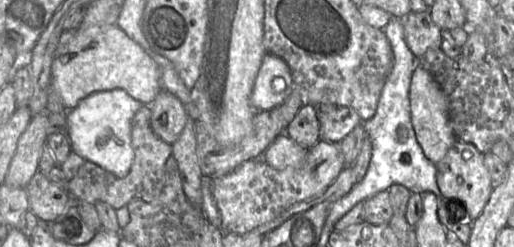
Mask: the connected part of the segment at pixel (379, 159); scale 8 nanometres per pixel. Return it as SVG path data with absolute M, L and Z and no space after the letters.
M392 17L383 28L393 54L393 65L383 87L375 115L362 122L366 136L372 142L372 155L364 178L346 195L337 200L325 221L326 226L334 230L334 225L357 203L364 202L381 191L388 191L391 185L405 186L411 193L431 192L445 204L450 201L443 197L436 183L436 165L426 158L417 142L411 122L409 89L412 73L418 64L418 58L410 51L404 35L403 19Z

